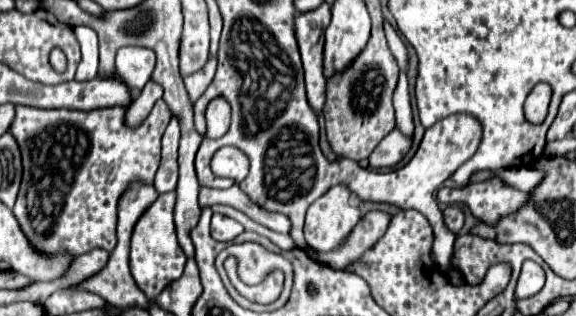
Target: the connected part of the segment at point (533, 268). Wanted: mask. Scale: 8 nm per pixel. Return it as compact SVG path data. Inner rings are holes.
M525 261L521 269L521 277L517 281L517 297L535 295L537 291L541 291L543 283L545 283L545 273L541 265L537 265L535 261Z

